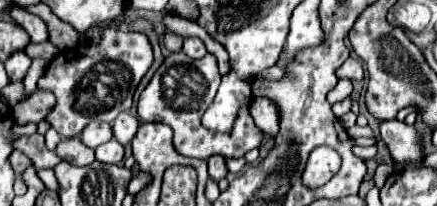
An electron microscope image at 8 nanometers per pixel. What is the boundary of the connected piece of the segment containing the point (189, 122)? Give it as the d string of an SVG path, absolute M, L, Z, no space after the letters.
M170 53L164 63L158 67L146 89L138 99L138 117L140 121L160 121L172 127L174 131L174 147L186 155L196 159L208 159L212 155L246 155L250 149L260 145L262 131L254 125L248 109L242 109L234 131L230 133L214 133L200 125L200 119L208 105L214 101L214 95L220 85L220 71L216 65L216 57L206 53L202 59L190 59L186 53Z

